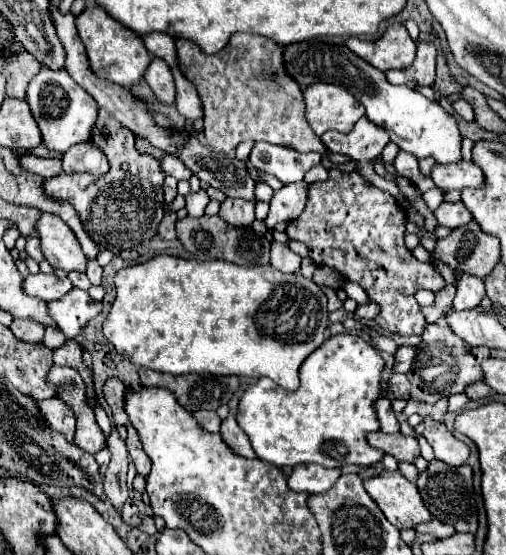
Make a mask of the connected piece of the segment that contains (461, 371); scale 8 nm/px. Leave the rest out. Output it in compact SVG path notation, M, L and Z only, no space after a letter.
M445 323L427 325L421 343L415 347L415 363L409 373L395 373L389 379L389 391L397 399L413 399L423 403L435 403L441 397L449 397L453 393L465 393L465 387L477 381L483 381L481 361L489 357L487 347L471 347L463 343Z

